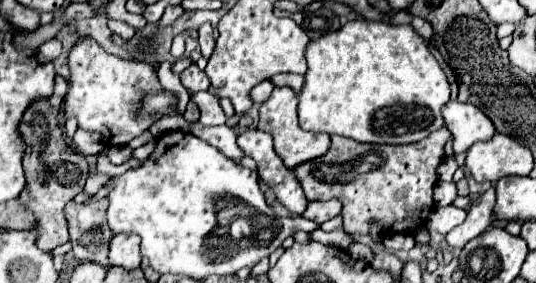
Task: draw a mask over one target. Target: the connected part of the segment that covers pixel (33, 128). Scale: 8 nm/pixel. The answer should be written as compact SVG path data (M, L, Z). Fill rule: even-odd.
M56 76L54 82L54 94L48 98L40 98L36 102L32 102L18 126L20 138L26 144L24 150L24 174L26 174L26 188L20 192L18 200L22 206L26 206L26 210L30 210L36 218L36 246L44 252L54 250L60 244L66 244L70 240L68 234L68 222L62 214L64 206L82 192L84 182L88 178L88 162L82 154L78 152L68 152L68 144L62 138L62 130L58 126L58 112L60 112L60 104L64 100L64 94L68 90L68 82L62 76Z

